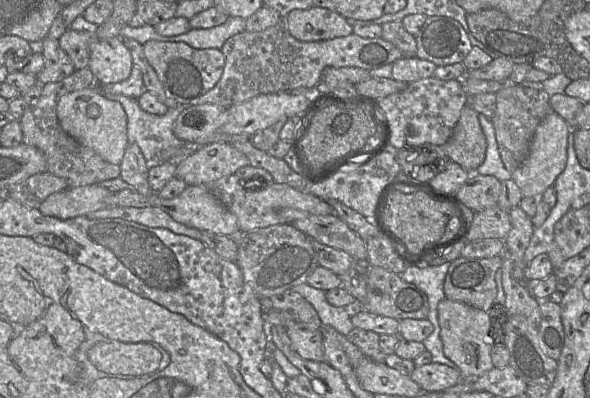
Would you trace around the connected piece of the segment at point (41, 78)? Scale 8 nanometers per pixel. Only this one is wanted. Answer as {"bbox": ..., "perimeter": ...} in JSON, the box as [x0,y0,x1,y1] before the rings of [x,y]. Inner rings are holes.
{"bbox":[35,37,76,85],"perimeter":[[[46,37],[42,41],[44,67],[35,77],[41,85],[59,82],[71,75],[76,69],[59,45],[58,39]]]}

